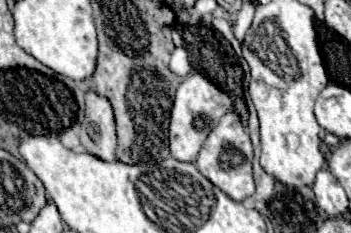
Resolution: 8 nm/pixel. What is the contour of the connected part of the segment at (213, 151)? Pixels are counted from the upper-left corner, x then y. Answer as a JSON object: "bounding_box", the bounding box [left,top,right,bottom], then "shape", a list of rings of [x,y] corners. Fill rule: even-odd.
{"bounding_box":[198,111,254,201],"shape":[[[232,111],[226,113],[220,123],[216,125],[216,129],[210,133],[210,137],[206,139],[204,147],[200,149],[198,155],[198,171],[210,181],[214,183],[220,191],[224,191],[230,199],[234,201],[244,201],[246,197],[250,197],[254,193],[254,179],[252,179],[252,143],[248,137],[246,127],[242,125],[240,117]]]}

